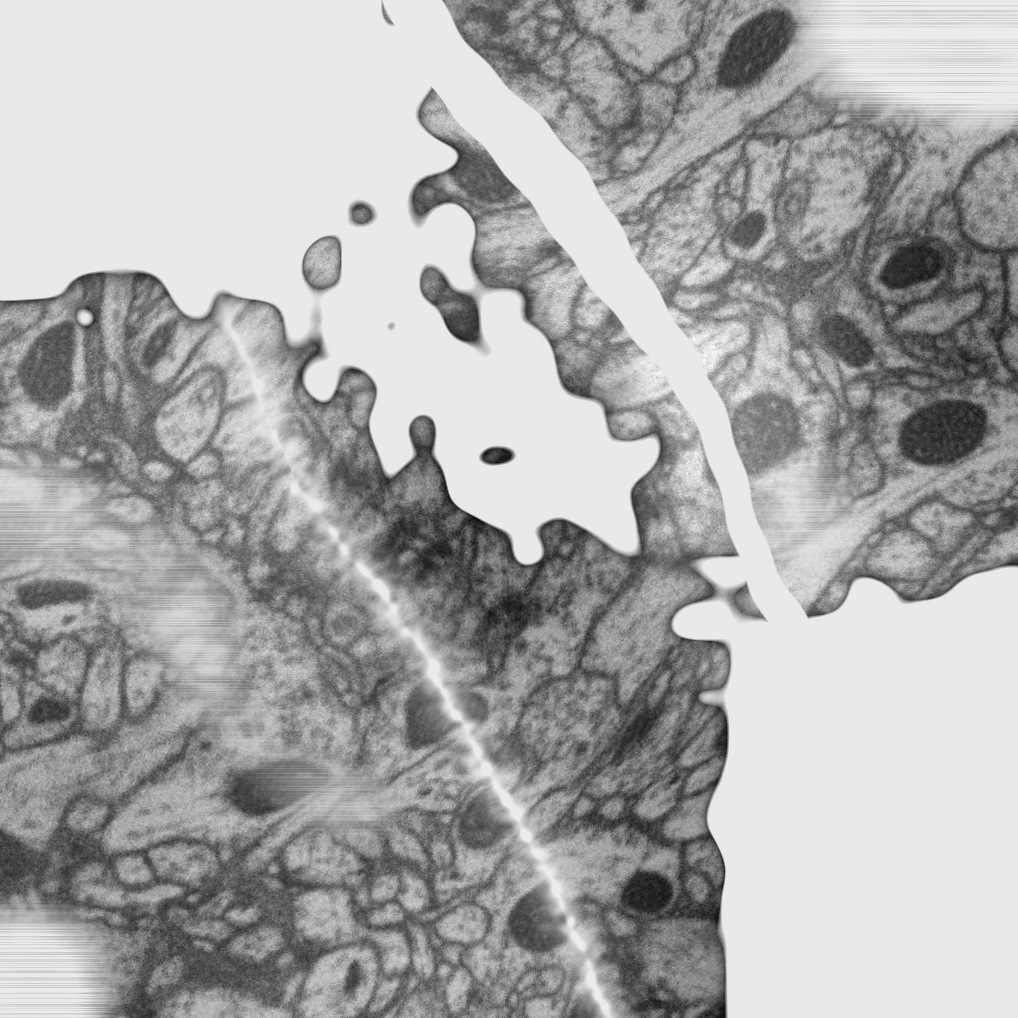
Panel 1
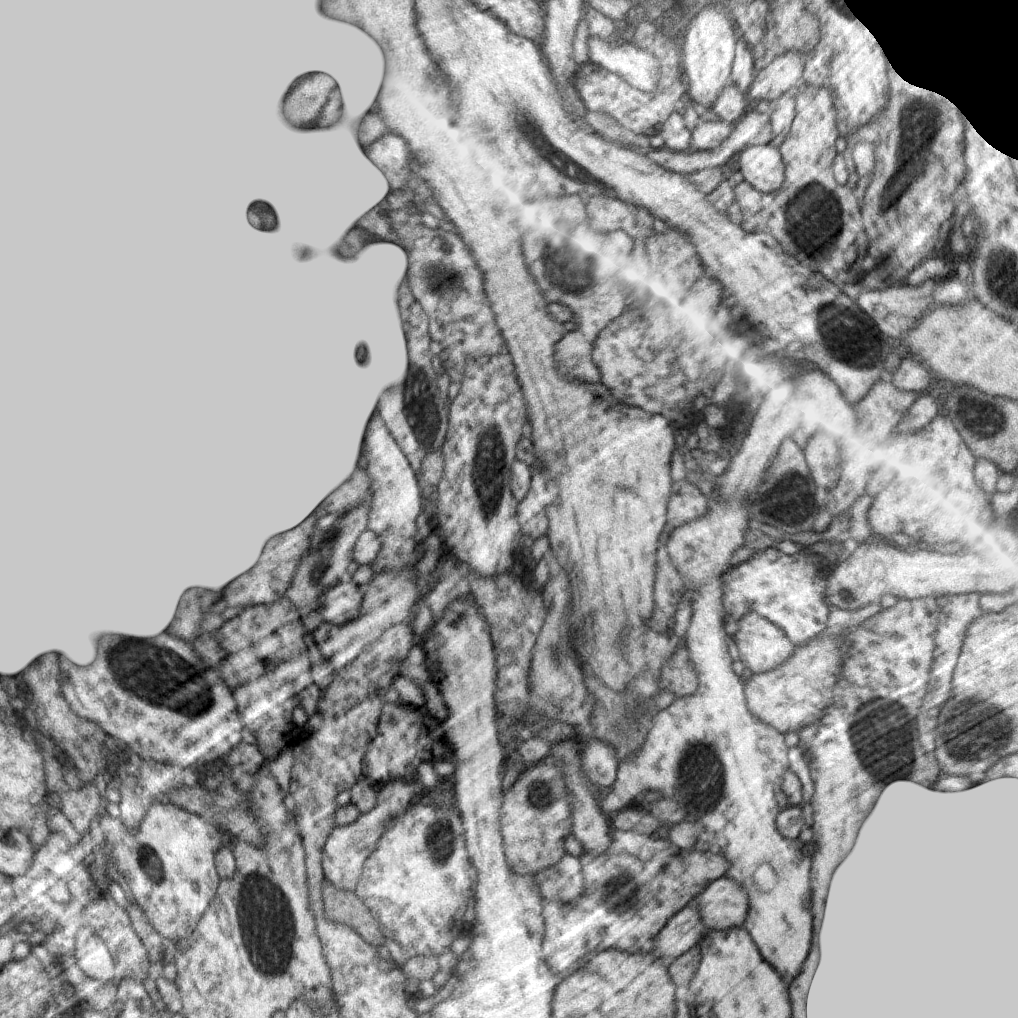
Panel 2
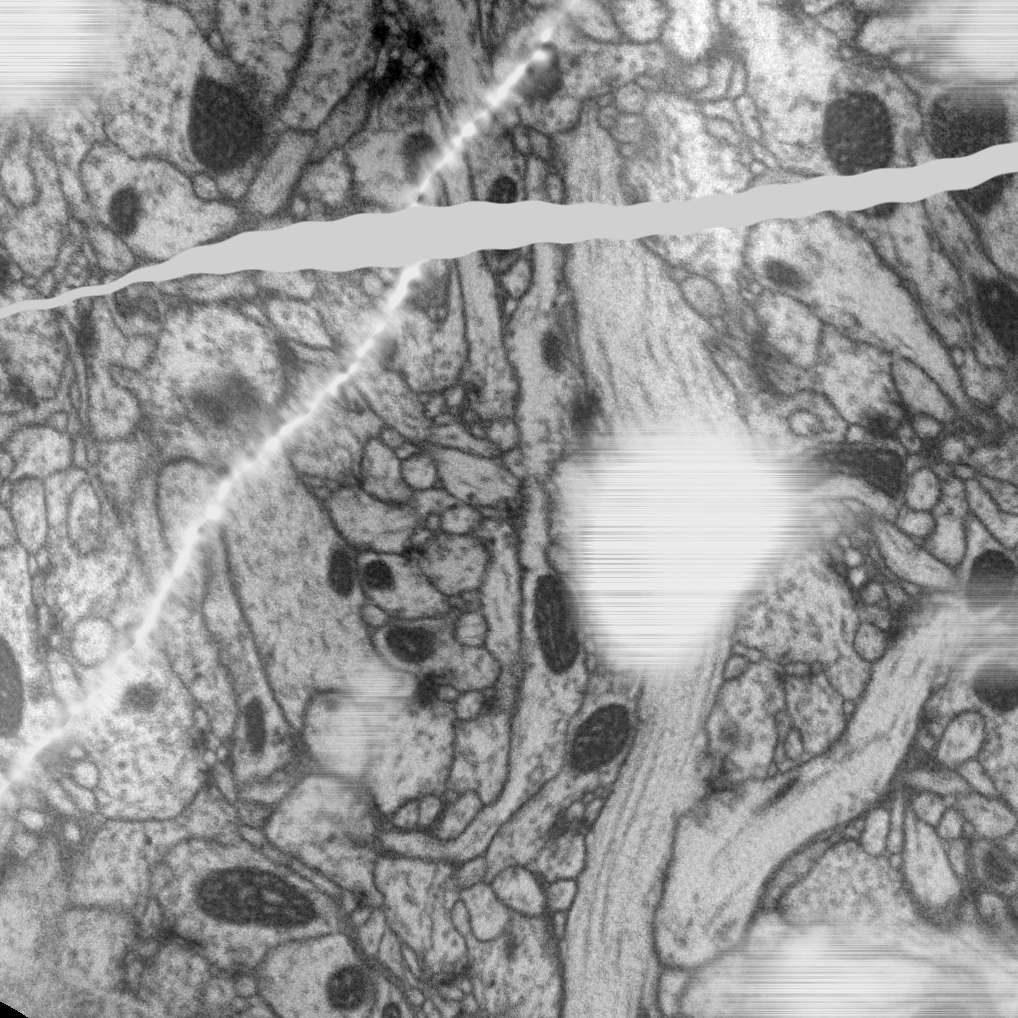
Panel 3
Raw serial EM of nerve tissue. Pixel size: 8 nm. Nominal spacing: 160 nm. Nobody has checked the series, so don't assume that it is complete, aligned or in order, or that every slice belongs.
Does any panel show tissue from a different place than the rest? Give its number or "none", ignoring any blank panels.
none

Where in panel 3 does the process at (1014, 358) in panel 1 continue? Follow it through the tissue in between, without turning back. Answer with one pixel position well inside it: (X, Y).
(638, 17)

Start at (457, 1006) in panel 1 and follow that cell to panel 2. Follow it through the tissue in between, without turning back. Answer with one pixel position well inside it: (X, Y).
(782, 114)

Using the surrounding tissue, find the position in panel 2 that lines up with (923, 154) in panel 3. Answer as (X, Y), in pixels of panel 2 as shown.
(933, 717)

